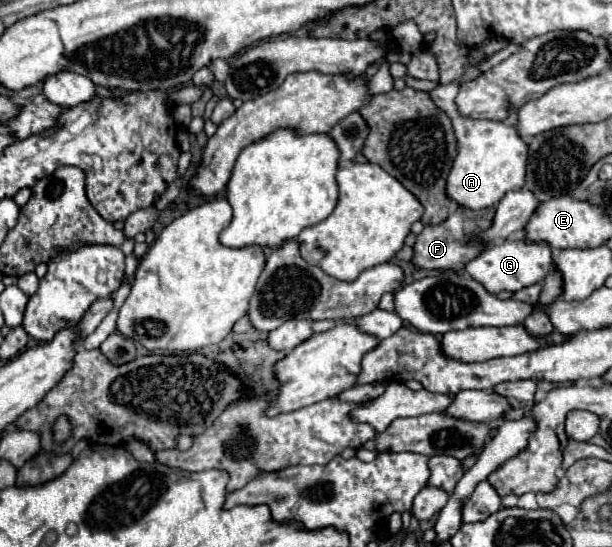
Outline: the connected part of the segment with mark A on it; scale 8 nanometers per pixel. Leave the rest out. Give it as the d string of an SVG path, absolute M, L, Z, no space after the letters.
M452 82L446 86L438 86L436 90L430 92L434 104L450 116L458 138L458 156L448 176L446 190L448 190L448 196L456 200L460 206L466 206L470 210L482 210L498 204L506 192L520 190L524 186L528 144L520 138L514 126L508 126L504 122L494 122L494 120L474 120L474 118L460 116L458 106L454 102L458 88L460 88L460 82Z

